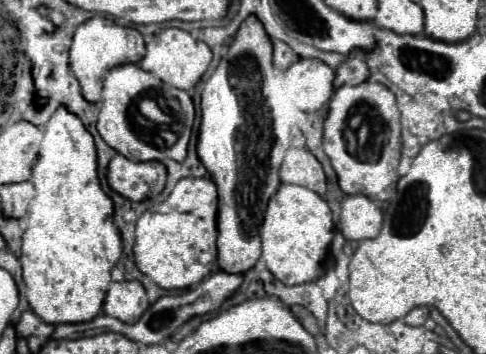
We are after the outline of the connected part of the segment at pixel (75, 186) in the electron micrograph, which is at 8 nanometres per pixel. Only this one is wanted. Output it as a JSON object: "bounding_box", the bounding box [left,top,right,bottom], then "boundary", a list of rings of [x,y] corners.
{"bounding_box":[23,108,121,324],"boundary":[[[59,108],[45,124],[45,138],[41,142],[39,158],[33,166],[35,198],[31,202],[29,214],[25,216],[25,234],[23,234],[23,284],[25,296],[31,310],[45,324],[83,324],[97,318],[103,310],[103,300],[111,284],[111,268],[121,256],[121,238],[113,224],[113,204],[109,196],[101,190],[97,180],[97,162],[95,162],[95,144],[91,134],[85,130],[83,122],[77,116],[71,116],[67,110]]]}

